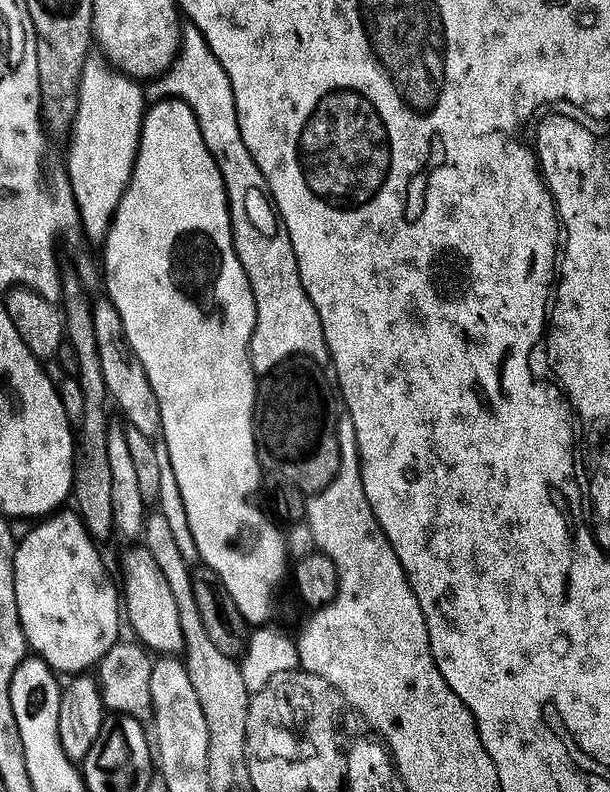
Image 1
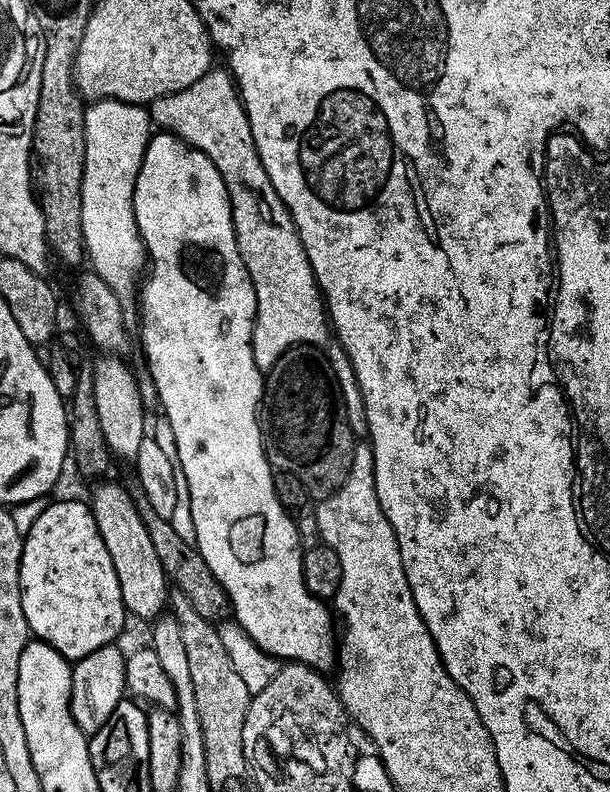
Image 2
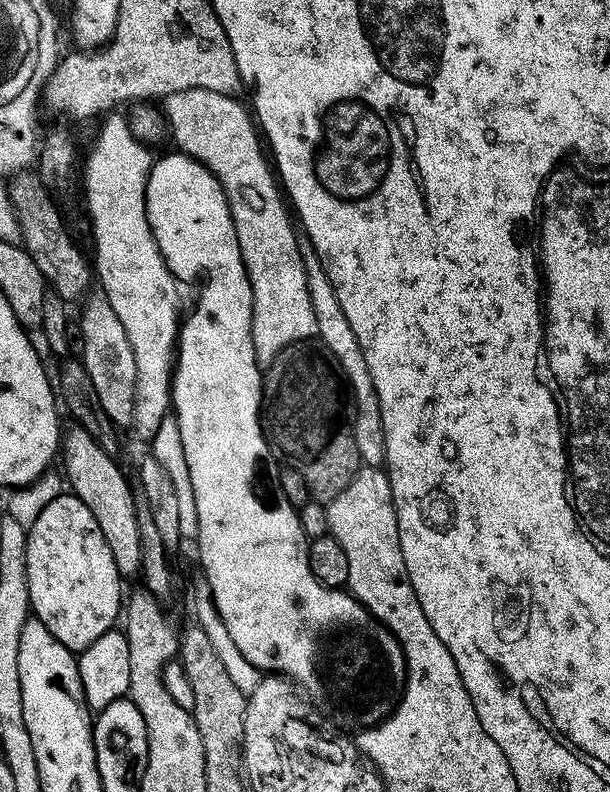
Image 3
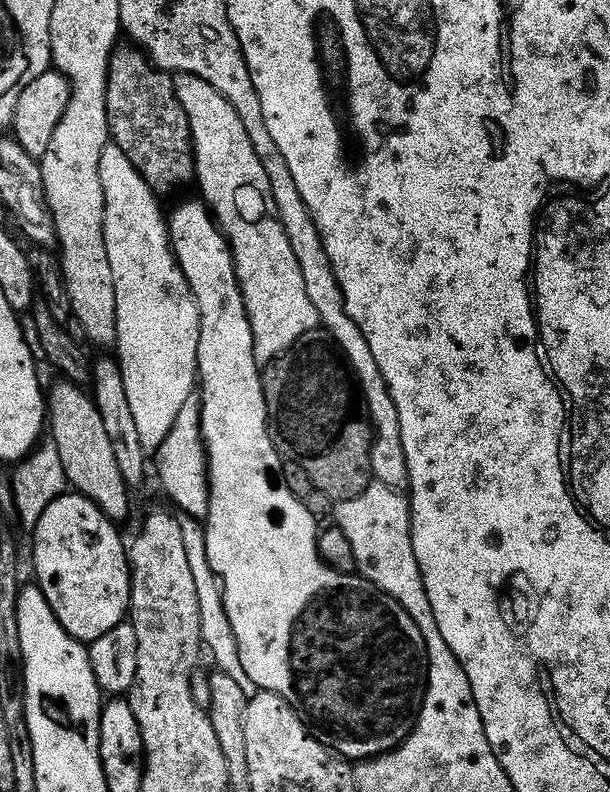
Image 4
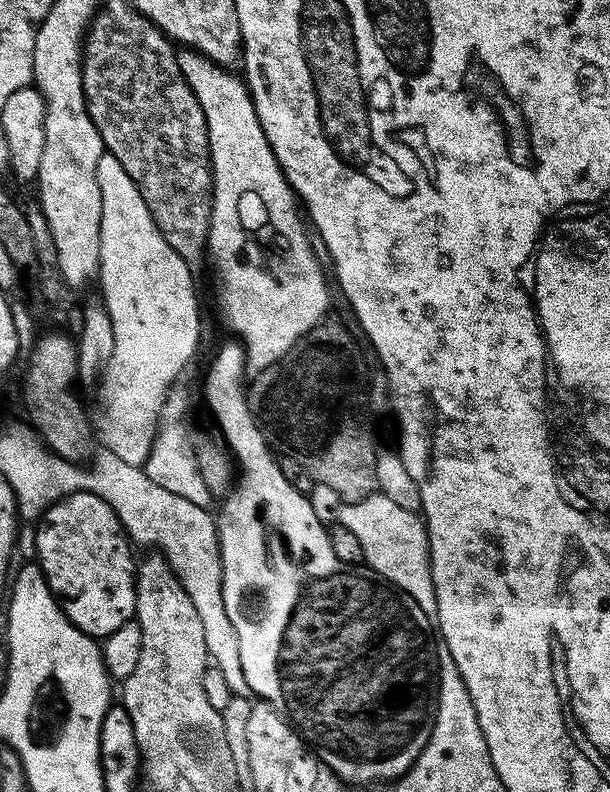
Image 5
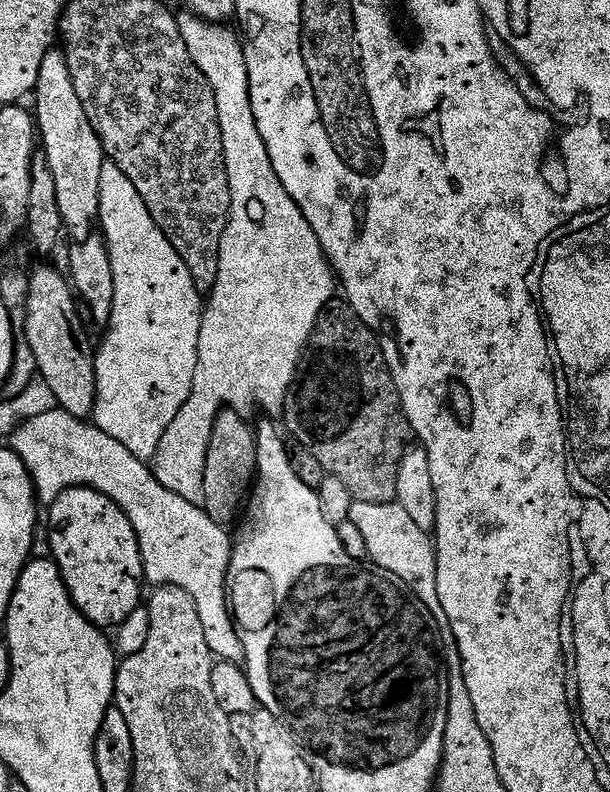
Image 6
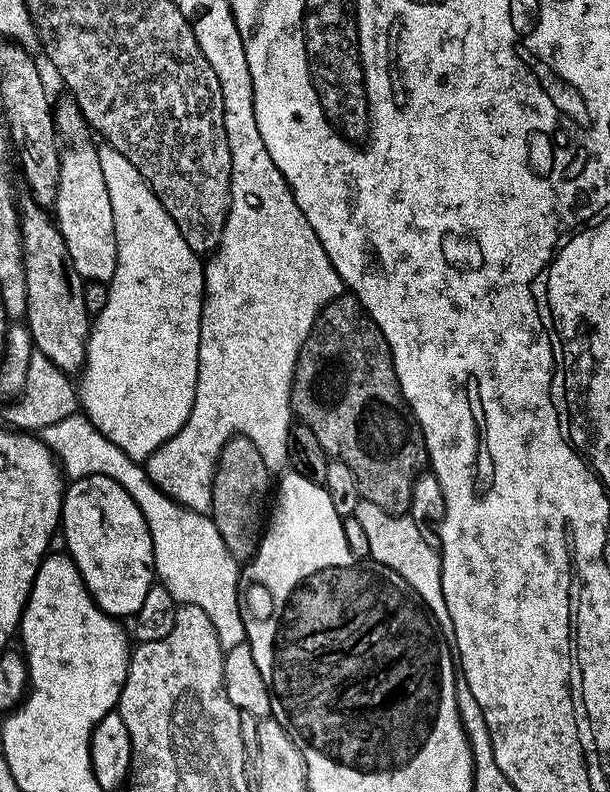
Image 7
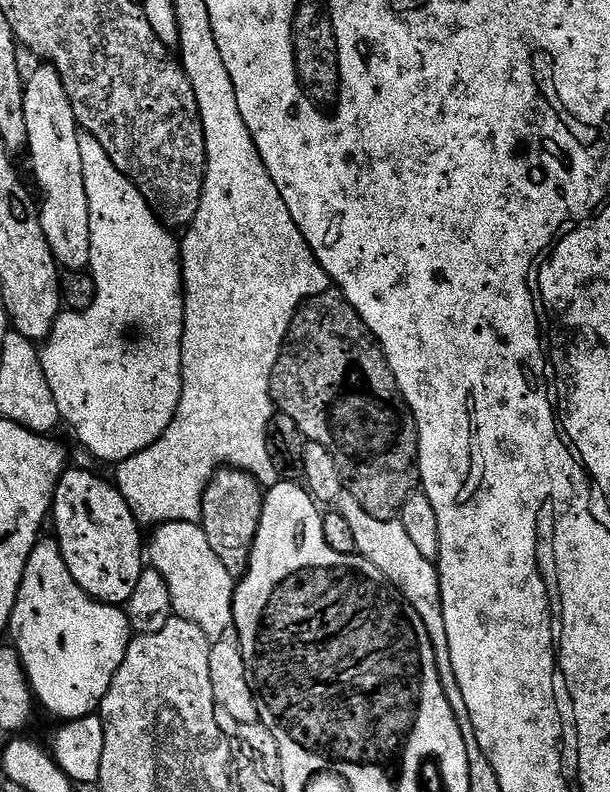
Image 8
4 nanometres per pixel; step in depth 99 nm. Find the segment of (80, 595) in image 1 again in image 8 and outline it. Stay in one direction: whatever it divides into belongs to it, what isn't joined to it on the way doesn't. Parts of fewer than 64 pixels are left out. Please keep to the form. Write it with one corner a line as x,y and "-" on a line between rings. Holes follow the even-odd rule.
69,467
56,483
50,520
56,523
55,539
80,589
106,604
120,606
127,602
140,578
142,528
115,483
107,484
102,477
84,468

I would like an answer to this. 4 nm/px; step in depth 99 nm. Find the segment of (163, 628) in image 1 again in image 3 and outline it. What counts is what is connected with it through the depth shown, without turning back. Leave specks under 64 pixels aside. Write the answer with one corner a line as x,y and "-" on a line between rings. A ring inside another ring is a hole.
79,426
65,431
62,436
62,460
64,456
63,475
71,495
86,502
90,514
98,518
98,527
102,529
102,538
114,554
114,566
118,566
121,577
128,578
141,571
142,542
138,534
138,518
134,518
134,488
120,470
117,457
106,454
102,446

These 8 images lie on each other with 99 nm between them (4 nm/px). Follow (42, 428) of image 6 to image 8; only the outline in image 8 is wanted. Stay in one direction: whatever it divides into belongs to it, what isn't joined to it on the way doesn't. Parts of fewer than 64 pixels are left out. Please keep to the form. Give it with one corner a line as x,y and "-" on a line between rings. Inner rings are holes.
174,520
155,527
150,542
151,565
159,570
167,582
171,592
173,613
183,620
192,621
198,625
205,625
212,621
229,621
235,594
235,579
218,558
218,554
211,549
208,538
199,523
195,521

